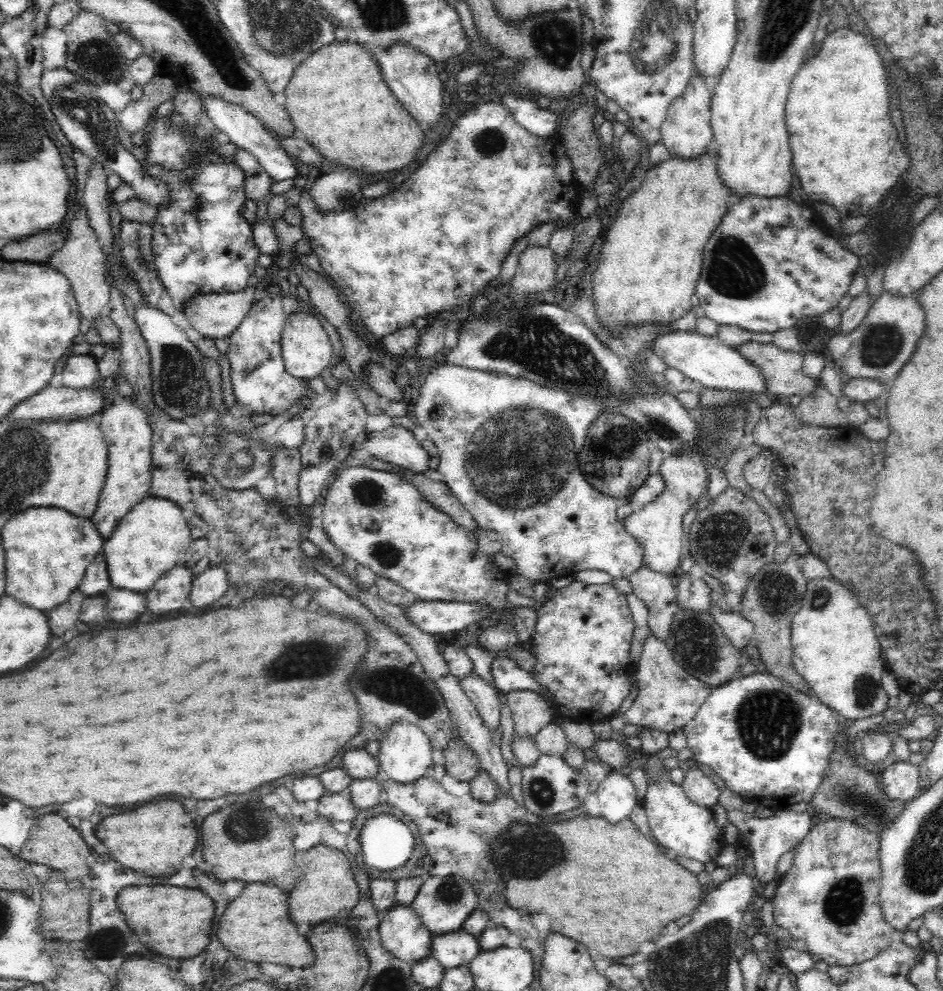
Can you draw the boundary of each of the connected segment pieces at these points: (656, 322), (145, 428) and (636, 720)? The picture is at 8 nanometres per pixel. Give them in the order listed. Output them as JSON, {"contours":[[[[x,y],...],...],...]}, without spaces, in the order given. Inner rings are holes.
{"contours":[[[[704,152],[695,157],[670,154],[668,159],[652,165],[646,172],[642,188],[626,200],[628,206],[620,208],[600,252],[592,297],[598,302],[598,316],[602,322],[614,328],[620,326],[620,322],[660,328],[690,312],[703,268],[704,246],[728,214],[730,196],[732,191],[718,171],[717,152]]],[[[116,397],[108,408],[102,410],[98,419],[108,446],[109,470],[95,516],[90,520],[106,540],[122,518],[135,504],[146,498],[150,490],[152,431],[144,409],[138,407],[133,397]]],[[[652,632],[644,638],[641,659],[631,671],[631,680],[636,685],[636,698],[623,717],[613,716],[610,719],[612,728],[616,730],[620,730],[622,724],[630,723],[634,726],[673,733],[686,726],[696,716],[701,704],[706,702],[707,696],[714,690],[713,686],[702,682],[678,665],[665,642]]]]}

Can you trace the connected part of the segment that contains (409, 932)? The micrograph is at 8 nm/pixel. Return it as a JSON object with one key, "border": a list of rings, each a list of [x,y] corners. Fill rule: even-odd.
{"border":[[[396,903],[379,922],[380,941],[391,956],[410,964],[430,955],[433,937],[411,905]]]}

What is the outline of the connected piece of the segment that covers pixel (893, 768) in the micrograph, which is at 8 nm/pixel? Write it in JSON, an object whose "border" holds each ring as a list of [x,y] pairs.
{"border":[[[898,760],[882,771],[880,785],[890,800],[905,803],[914,799],[920,789],[919,774],[919,767],[908,760]]]}

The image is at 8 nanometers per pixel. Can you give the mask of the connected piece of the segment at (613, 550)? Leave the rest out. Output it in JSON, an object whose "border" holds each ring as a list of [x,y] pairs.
{"border":[[[444,363],[436,365],[428,370],[427,377],[419,386],[419,394],[416,398],[413,410],[418,425],[424,428],[428,440],[438,448],[438,474],[442,478],[442,483],[450,489],[450,492],[462,502],[466,509],[470,511],[480,529],[496,532],[502,542],[501,552],[510,556],[517,566],[517,574],[539,583],[545,581],[550,583],[554,578],[560,576],[570,576],[583,570],[604,570],[614,578],[625,577],[634,572],[641,563],[643,557],[643,547],[632,537],[626,529],[622,527],[616,516],[618,510],[618,500],[599,492],[589,480],[582,475],[579,464],[580,453],[582,452],[588,427],[591,420],[602,414],[599,402],[590,402],[584,398],[570,398],[566,392],[554,392],[548,388],[542,388],[539,384],[514,378],[505,374],[492,374],[472,369],[464,369],[461,366]]]}

